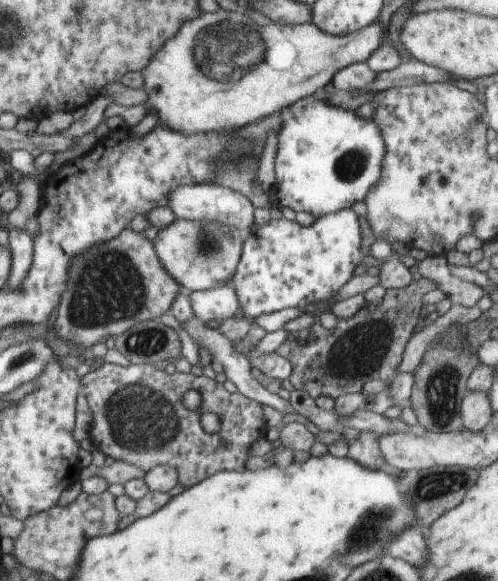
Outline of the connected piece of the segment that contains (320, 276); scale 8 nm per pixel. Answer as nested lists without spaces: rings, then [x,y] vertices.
[[[351,209],[315,218],[309,226],[301,226],[283,216],[269,218],[262,225],[253,225],[246,232],[244,250],[241,250],[240,264],[230,285],[236,291],[242,317],[254,324],[255,318],[285,308],[302,309],[313,302],[325,302],[331,294],[348,280],[355,264],[359,262],[359,223],[357,215]]]

